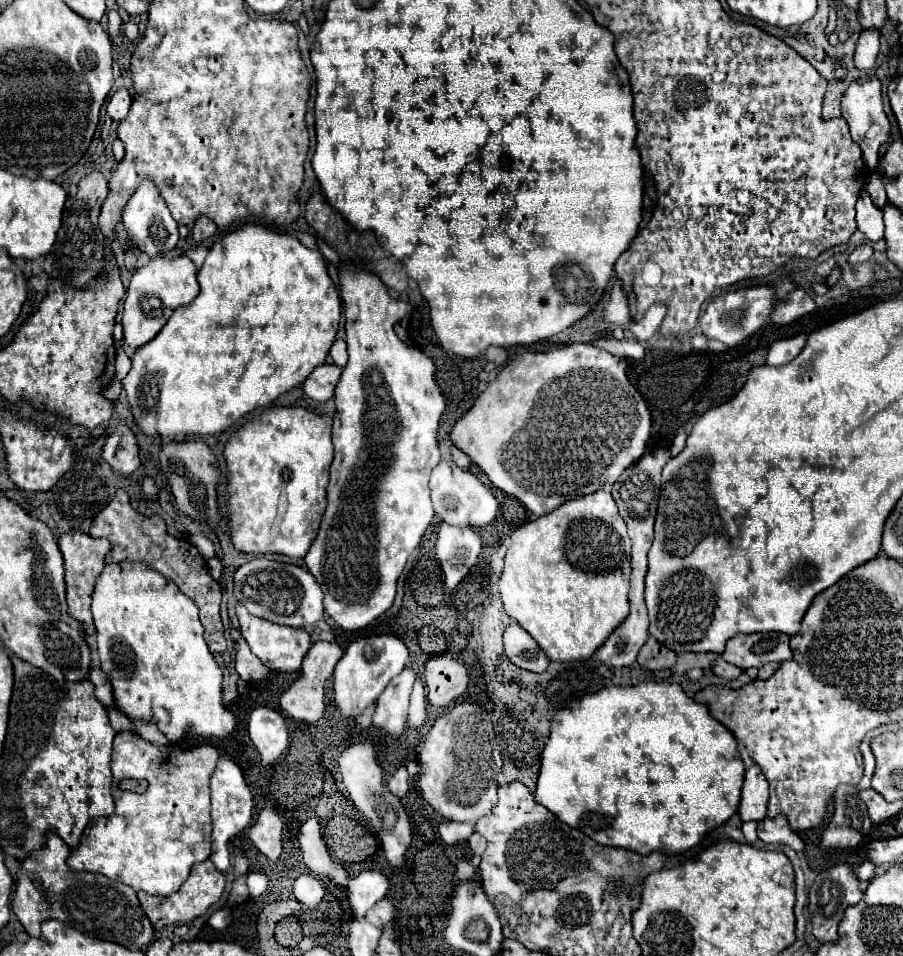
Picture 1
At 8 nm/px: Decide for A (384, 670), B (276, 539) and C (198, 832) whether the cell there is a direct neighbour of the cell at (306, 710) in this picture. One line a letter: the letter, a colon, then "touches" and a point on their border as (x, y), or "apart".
A: touches (336, 664)
B: apart
C: apart

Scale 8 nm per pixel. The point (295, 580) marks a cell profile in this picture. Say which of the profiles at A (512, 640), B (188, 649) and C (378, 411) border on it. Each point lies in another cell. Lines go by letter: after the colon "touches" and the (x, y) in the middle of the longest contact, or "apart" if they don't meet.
A: apart
B: apart
C: touches (319, 586)

